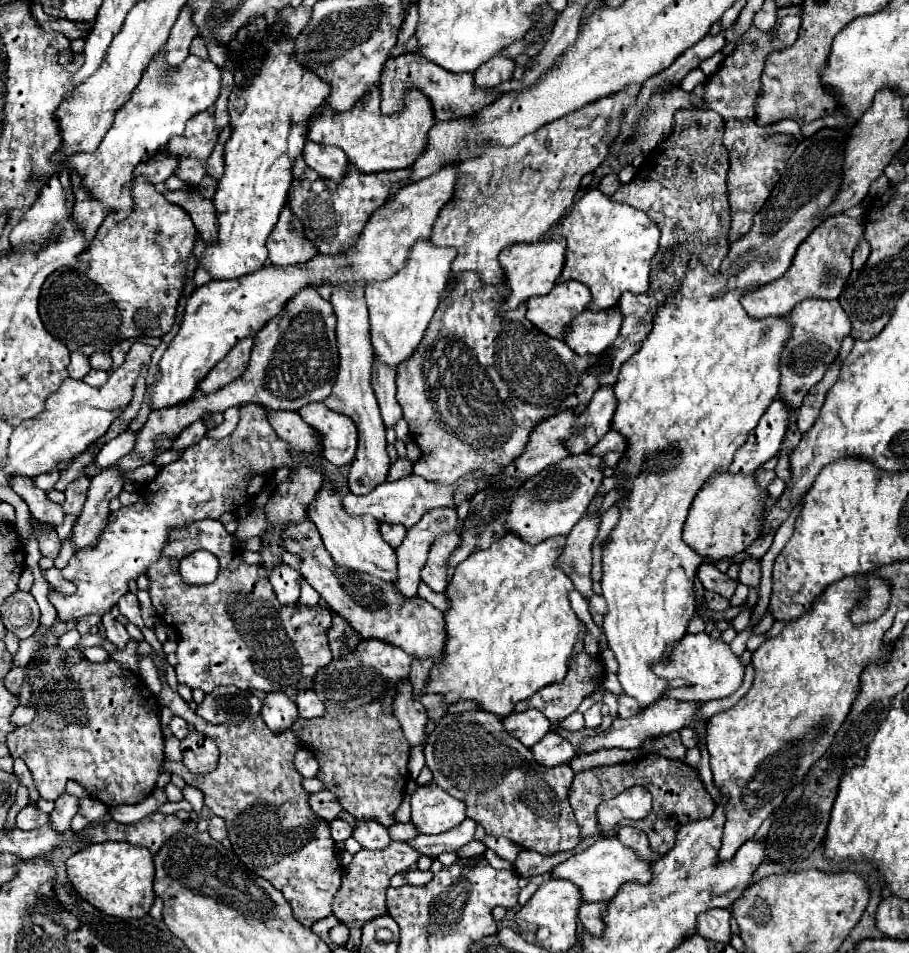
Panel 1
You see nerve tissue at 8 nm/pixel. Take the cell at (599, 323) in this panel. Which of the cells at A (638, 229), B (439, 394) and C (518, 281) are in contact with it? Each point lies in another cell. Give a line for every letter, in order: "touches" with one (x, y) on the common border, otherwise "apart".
A: touches (601, 310)
B: touches (575, 351)
C: apart

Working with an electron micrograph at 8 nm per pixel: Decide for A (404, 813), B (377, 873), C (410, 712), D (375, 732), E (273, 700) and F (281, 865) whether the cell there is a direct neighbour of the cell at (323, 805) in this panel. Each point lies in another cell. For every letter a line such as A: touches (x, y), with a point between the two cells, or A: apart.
A: apart
B: apart
C: apart
D: touches (335, 797)
E: apart
F: touches (313, 811)

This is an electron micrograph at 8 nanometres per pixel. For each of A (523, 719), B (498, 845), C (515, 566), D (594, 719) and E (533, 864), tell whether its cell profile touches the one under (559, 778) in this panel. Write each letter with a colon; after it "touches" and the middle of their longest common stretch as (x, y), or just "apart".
A: touches (513, 736)
B: touches (507, 839)
C: touches (491, 713)
D: apart
E: touches (542, 853)

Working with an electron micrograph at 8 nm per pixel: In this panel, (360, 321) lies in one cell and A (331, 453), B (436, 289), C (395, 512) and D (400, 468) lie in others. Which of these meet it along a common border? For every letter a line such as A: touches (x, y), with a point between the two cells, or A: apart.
A: touches (353, 423)
B: touches (369, 323)
C: touches (370, 491)
D: touches (387, 471)

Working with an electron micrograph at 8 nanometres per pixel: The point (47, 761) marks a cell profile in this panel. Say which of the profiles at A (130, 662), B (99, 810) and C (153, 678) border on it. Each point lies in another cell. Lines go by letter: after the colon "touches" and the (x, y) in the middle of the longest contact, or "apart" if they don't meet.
A: touches (123, 667)
B: touches (98, 800)
C: touches (146, 686)

